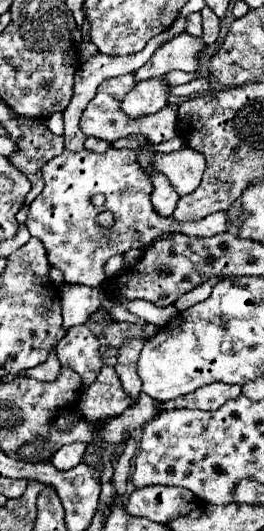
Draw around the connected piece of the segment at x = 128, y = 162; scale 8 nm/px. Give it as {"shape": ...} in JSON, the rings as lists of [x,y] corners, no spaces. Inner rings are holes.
{"shape":[[[110,147],[106,153],[98,155],[88,149],[62,155],[50,159],[42,167],[44,191],[30,203],[26,227],[30,227],[30,235],[38,237],[46,251],[52,267],[62,269],[66,283],[78,283],[88,287],[100,287],[106,279],[104,263],[130,249],[146,247],[158,235],[164,233],[184,233],[198,237],[212,237],[226,231],[226,213],[212,213],[200,221],[174,221],[174,217],[160,217],[152,203],[150,193],[154,191],[150,177],[142,171],[136,153],[130,149],[114,149]],[[102,191],[106,195],[106,203],[102,207],[92,205],[92,195]],[[100,211],[112,211],[116,223],[112,229],[104,229],[96,223],[96,215]]]}

